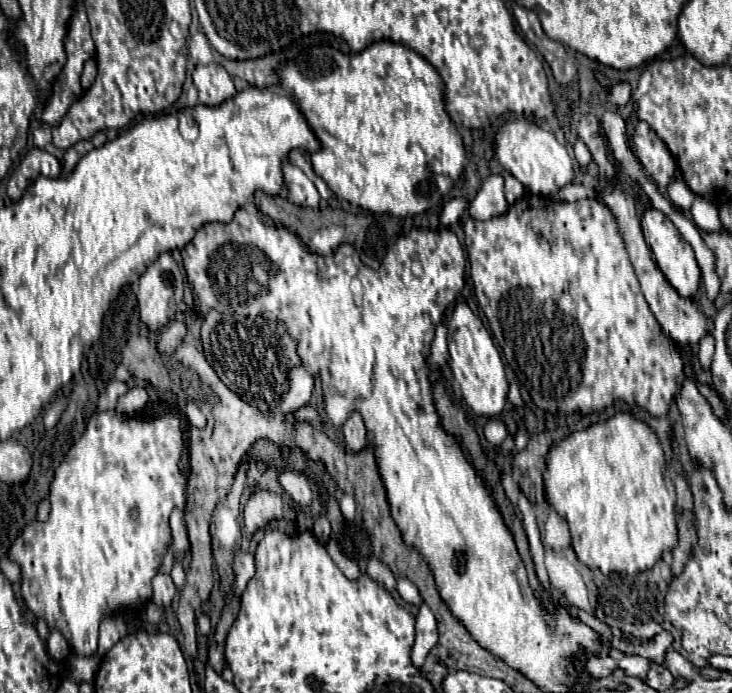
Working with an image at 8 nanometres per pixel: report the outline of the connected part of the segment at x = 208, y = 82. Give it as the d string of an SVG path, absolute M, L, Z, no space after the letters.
M199 64L193 72L193 84L199 90L199 102L205 106L217 106L237 94L231 76L219 64Z

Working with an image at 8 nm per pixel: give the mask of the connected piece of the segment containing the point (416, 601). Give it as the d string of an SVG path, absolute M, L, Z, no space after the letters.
M407 578L397 579L396 590L407 604L418 607L423 603L417 587Z

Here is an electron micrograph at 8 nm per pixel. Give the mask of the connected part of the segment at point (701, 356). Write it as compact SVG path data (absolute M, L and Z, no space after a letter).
M707 334L701 342L699 342L699 354L697 354L697 360L699 360L699 364L701 364L701 368L703 370L709 370L709 366L711 366L711 358L713 358L713 336L711 334Z

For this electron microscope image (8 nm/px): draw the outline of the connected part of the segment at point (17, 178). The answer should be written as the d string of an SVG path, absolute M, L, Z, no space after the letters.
M33 148L21 160L17 172L11 176L9 184L7 184L7 194L13 200L19 200L27 186L31 186L31 182L43 175L49 178L56 178L61 173L61 163L52 154Z

